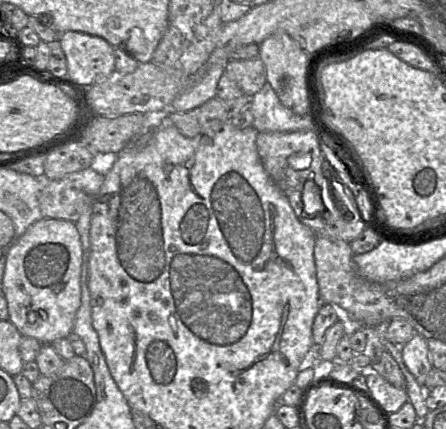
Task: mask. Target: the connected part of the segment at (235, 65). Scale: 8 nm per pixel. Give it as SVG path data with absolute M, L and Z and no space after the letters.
M260 57L251 60L231 60L226 64L225 74L249 98L267 83L265 65Z

